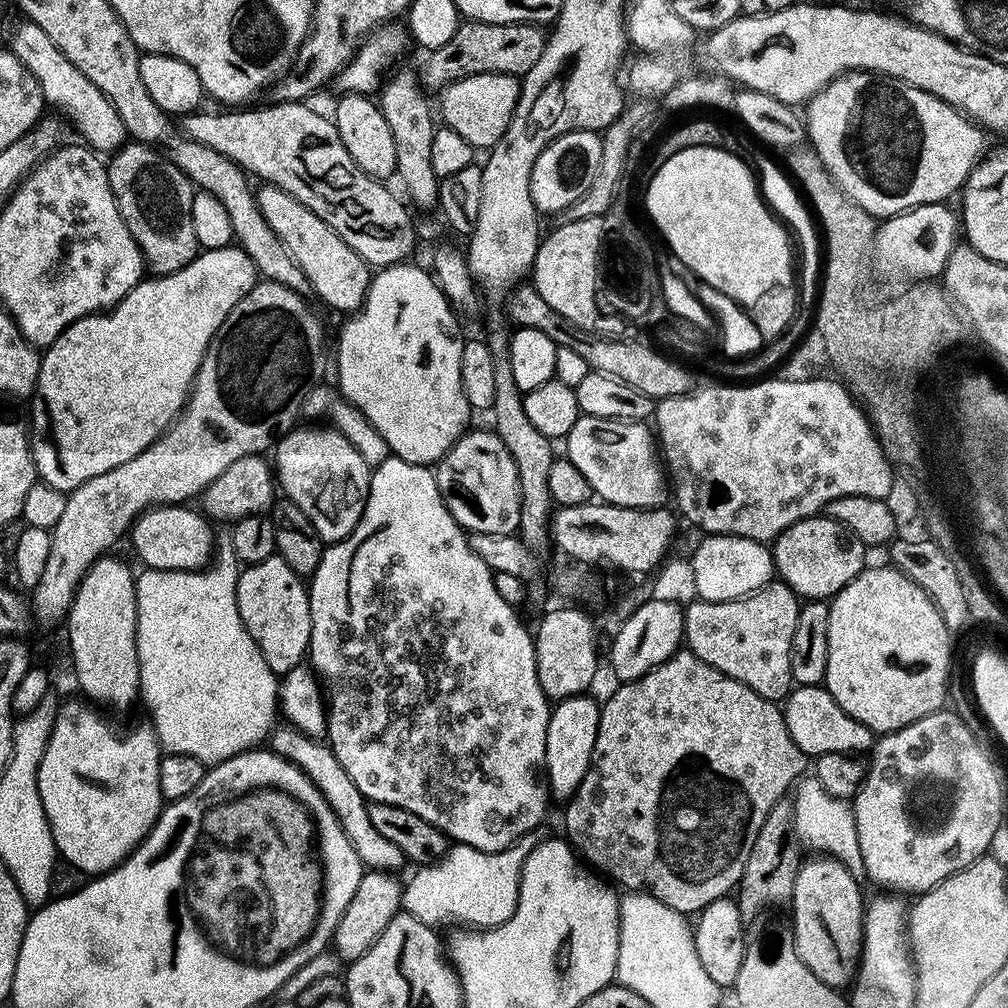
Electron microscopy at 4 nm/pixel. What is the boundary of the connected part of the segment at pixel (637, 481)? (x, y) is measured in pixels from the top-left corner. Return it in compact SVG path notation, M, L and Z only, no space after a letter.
M582 414L574 422L574 430L570 430L567 444L567 460L586 474L586 482L590 482L601 501L623 508L655 508L663 501L660 499L664 496L666 476L658 459L653 429L647 423Z

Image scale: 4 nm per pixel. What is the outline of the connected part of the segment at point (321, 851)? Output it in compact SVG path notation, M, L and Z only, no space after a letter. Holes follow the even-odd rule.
M336 819L324 820L315 825L312 836L310 837L310 858L312 864L316 866L316 880L326 876L326 888L328 888L328 896L326 896L326 912L324 918L316 930L316 936L310 938L310 942L306 942L300 952L292 952L286 960L282 960L280 964L272 966L272 968L264 968L258 970L256 968L256 993L261 1002L267 1001L269 998L275 997L276 992L292 975L295 974L299 968L304 968L311 962L315 956L320 956L324 952L324 947L333 943L336 927L342 918L342 914L346 910L346 906L350 906L350 902L354 898L354 894L358 890L358 882L364 877L366 868L365 865L360 863L358 854L353 850L352 843L349 840L337 838L332 840L335 836L341 835L340 823ZM276 992L276 993L275 993Z

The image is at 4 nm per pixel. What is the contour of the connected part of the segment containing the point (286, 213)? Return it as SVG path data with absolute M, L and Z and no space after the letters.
M264 186L261 192L259 189L258 199L266 222L287 246L296 264L302 266L302 274L306 274L309 289L313 293L316 291L330 307L337 308L343 314L352 314L363 308L374 275L368 263L354 249L346 246L339 234L329 224L322 222L314 210L302 206L302 202L281 188Z

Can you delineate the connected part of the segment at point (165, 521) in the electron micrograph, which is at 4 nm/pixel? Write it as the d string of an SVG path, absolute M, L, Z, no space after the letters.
M156 506L145 511L133 523L130 537L144 566L171 572L194 572L209 563L207 560L212 556L213 525L197 512L191 512L188 506Z

